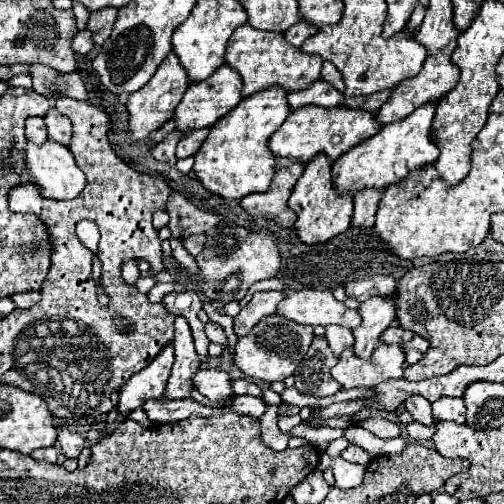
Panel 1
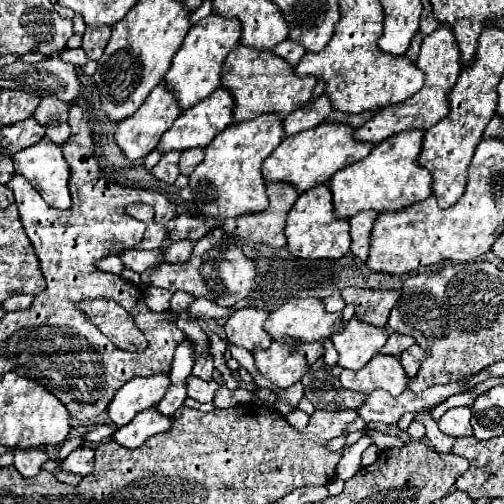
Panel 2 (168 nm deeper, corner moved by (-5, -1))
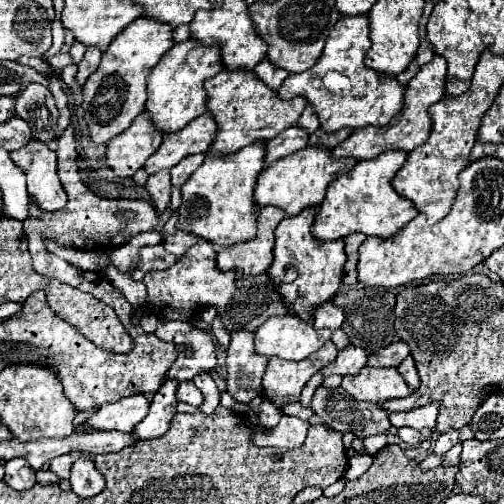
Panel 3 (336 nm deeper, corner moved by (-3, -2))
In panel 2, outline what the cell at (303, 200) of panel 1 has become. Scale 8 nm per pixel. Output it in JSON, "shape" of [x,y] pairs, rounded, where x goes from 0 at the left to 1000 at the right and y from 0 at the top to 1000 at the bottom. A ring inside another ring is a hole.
{"shape":[[[625,369],[609,385],[601,381],[585,409],[577,413],[565,444],[565,468],[569,468],[569,496],[581,512],[605,512],[605,516],[673,516],[681,504],[692,500],[692,437],[669,437],[661,425],[657,405],[657,381],[653,373]]]}

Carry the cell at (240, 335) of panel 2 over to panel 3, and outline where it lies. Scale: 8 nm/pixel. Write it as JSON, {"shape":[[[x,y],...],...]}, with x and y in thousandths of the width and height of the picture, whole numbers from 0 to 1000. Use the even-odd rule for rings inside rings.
{"shape":[[[490,653],[462,657],[450,688],[450,780],[482,800],[518,780],[518,748],[534,716],[506,700],[502,669]]]}

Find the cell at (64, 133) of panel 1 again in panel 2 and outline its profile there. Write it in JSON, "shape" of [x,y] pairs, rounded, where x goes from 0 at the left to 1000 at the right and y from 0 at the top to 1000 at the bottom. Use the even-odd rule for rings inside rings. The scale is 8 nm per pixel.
{"shape":[[[85,190],[65,234],[89,254],[93,278],[125,290],[141,262],[133,246],[133,226],[137,226],[137,206],[121,202],[109,190]]]}

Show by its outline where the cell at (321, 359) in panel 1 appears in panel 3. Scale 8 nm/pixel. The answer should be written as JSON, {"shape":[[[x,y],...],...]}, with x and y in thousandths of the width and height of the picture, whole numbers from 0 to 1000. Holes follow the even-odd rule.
{"shape":[[[633,764],[621,780],[613,808],[645,831],[657,851],[700,855],[712,871],[744,859],[768,859],[776,847],[772,819],[752,800],[696,792],[685,772],[653,772]]]}

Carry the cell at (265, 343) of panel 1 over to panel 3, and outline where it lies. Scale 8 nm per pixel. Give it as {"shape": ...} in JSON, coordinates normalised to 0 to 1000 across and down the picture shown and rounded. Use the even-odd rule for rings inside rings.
{"shape":[[[649,677],[637,692],[629,692],[601,716],[538,708],[522,744],[522,776],[530,792],[550,808],[593,796],[597,772],[613,756],[613,748],[641,732],[653,716],[661,716],[661,708],[669,708],[669,688],[661,677]]]}

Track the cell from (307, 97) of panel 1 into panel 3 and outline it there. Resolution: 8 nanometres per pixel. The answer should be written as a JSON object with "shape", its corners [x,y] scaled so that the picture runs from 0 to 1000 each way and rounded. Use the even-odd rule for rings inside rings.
{"shape":[[[581,248],[573,256],[562,256],[550,272],[542,272],[538,280],[526,284],[526,331],[538,327],[542,319],[573,308],[573,304],[585,304],[589,296],[601,296],[609,288],[609,260],[593,248]]]}

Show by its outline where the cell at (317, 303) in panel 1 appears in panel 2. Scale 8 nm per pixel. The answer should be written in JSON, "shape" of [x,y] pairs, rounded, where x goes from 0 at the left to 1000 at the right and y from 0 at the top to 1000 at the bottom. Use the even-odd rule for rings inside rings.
{"shape":[[[581,591],[554,615],[538,619],[522,651],[538,675],[585,671],[597,679],[633,679],[681,655],[677,619],[649,623],[629,591]]]}

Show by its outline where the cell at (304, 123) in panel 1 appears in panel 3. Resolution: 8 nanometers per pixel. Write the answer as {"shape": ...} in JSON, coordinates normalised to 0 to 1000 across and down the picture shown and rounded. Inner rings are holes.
{"shape":[[[609,288],[569,312],[558,312],[554,319],[546,319],[542,327],[526,331],[514,343],[510,367],[506,367],[506,403],[514,411],[550,407],[550,411],[565,415],[569,427],[589,427],[605,411],[633,407],[645,391],[645,375],[649,375],[653,359],[661,359],[669,347],[700,335],[704,323],[708,323],[704,312],[665,315],[657,296],[649,296],[641,288]]]}

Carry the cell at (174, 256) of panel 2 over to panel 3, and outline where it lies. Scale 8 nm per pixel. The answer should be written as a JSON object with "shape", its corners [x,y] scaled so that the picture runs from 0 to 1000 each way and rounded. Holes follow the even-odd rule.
{"shape":[[[319,482],[315,486],[304,486],[304,490],[280,494],[276,510],[280,510],[280,518],[276,518],[276,534],[280,538],[335,534],[351,518],[351,510],[343,502],[335,502],[335,498],[327,498]]]}

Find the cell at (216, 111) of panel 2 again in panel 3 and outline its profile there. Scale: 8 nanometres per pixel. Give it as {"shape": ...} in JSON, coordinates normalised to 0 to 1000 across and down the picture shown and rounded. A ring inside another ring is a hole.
{"shape":[[[403,224],[399,232],[383,236],[351,264],[331,264],[315,296],[292,315],[288,323],[292,343],[300,347],[319,335],[339,335],[371,308],[407,304],[427,280],[427,264],[431,264],[431,248],[423,240],[423,228],[415,224]]]}

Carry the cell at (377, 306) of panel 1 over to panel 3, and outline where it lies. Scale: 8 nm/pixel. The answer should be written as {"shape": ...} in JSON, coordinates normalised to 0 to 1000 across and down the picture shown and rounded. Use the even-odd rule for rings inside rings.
{"shape":[[[688,685],[685,692],[673,696],[669,712],[653,724],[645,724],[637,732],[641,744],[704,744],[716,728],[724,728],[728,712],[732,712],[732,696],[720,692],[720,688],[708,688],[708,685]]]}

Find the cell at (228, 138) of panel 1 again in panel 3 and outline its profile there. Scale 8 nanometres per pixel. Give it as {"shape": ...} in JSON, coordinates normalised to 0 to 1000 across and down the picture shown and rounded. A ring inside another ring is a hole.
{"shape":[[[518,280],[478,292],[470,304],[411,304],[403,327],[359,371],[363,403],[355,411],[351,450],[367,462],[403,470],[427,486],[462,486],[470,478],[502,474],[510,462],[510,431],[514,431],[510,407],[502,399],[502,371],[514,339],[522,335],[522,323],[526,323],[526,288]]]}

